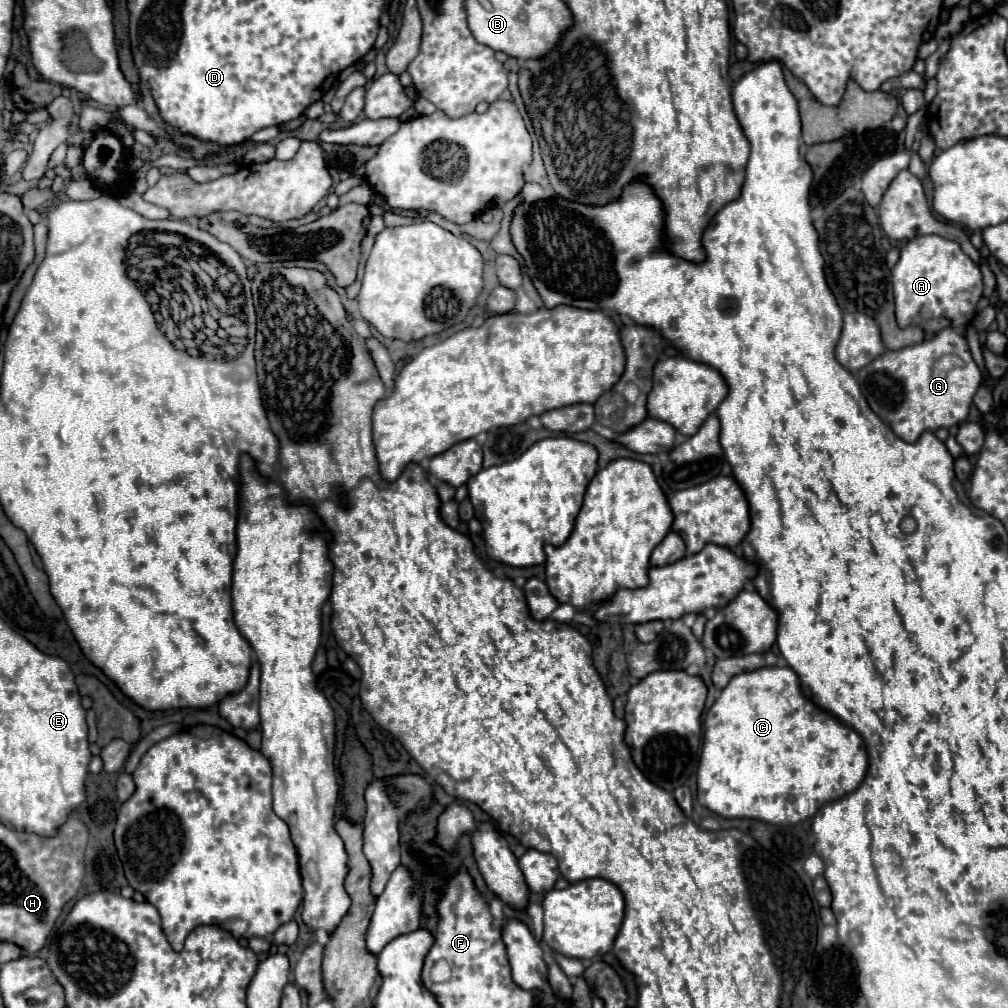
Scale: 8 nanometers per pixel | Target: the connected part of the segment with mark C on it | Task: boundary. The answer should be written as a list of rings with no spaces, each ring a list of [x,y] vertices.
[[[764,667],[734,677],[706,713],[697,799],[700,805],[726,819],[746,817],[772,825],[796,825],[812,817],[826,801],[854,791],[866,775],[866,765],[868,757],[862,737],[806,699],[790,667]]]

